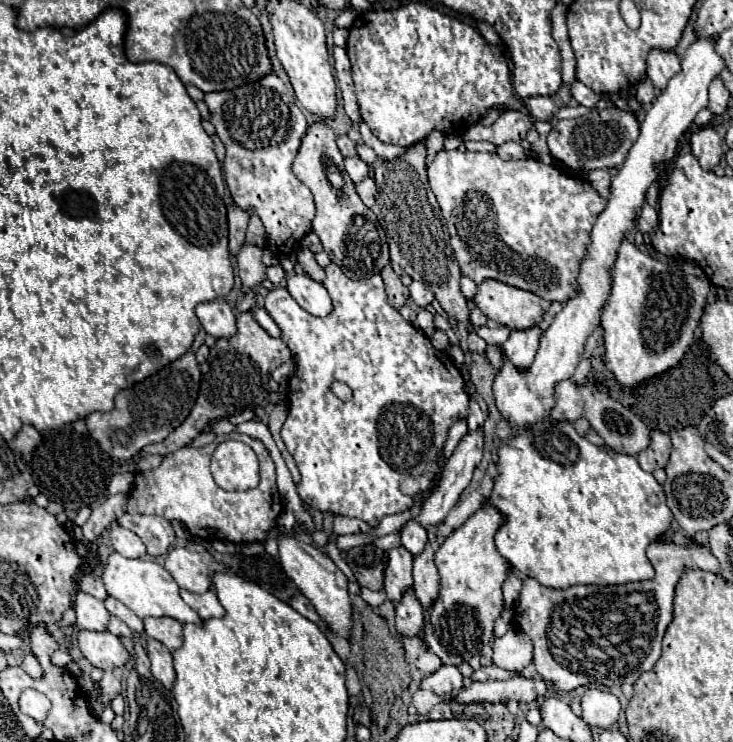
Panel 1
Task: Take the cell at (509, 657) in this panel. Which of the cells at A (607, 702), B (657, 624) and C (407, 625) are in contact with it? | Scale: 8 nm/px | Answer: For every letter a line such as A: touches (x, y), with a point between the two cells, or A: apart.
A: apart
B: touches (530, 639)
C: apart

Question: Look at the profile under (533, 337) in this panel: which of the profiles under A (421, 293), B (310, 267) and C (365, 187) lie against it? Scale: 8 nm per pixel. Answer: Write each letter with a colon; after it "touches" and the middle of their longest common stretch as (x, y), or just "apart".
A: apart
B: apart
C: apart

